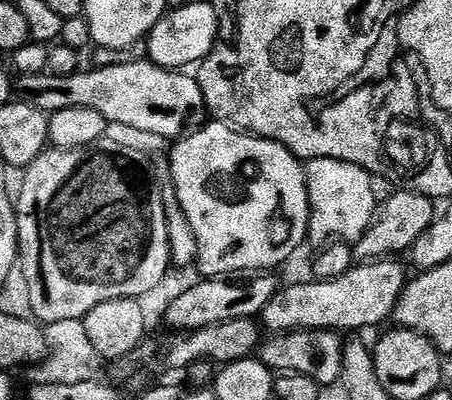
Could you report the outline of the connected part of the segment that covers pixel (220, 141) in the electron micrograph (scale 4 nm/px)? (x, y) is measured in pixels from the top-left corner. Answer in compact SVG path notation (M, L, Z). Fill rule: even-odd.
M215 120L179 139L173 146L176 147L170 161L170 182L178 192L190 228L194 228L198 240L195 269L205 279L275 271L275 266L282 265L300 245L305 245L310 216L308 179L301 159L285 146Z

